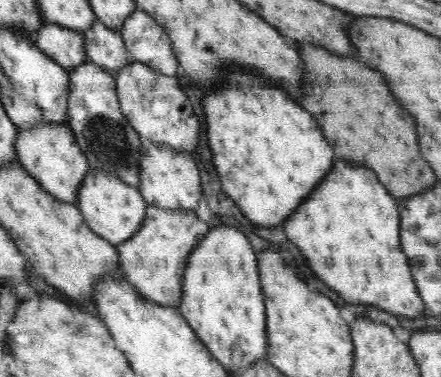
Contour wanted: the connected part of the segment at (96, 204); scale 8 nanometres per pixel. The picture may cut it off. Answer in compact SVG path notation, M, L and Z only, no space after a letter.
M91 167L79 183L76 198L79 200L78 208L86 224L95 234L114 246L130 238L139 229L148 206L139 188L123 182L110 172Z

